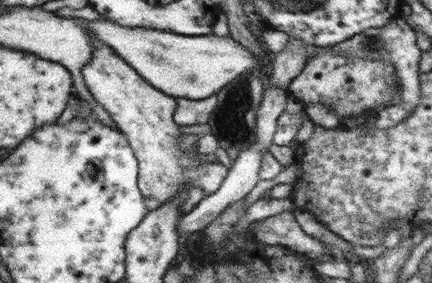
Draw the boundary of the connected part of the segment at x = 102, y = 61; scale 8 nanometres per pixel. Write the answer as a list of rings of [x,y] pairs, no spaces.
[[[94,38],[91,46],[95,49],[90,63],[83,67],[83,78],[92,97],[108,111],[112,121],[131,141],[135,155],[139,158],[139,186],[148,201],[162,205],[170,201],[184,188],[200,187],[205,196],[214,193],[223,183],[229,170],[221,162],[200,162],[197,142],[193,150],[184,152],[178,147],[182,133],[173,120],[176,109],[175,97],[163,90],[156,89],[136,71],[127,61],[119,56],[106,42]]]

